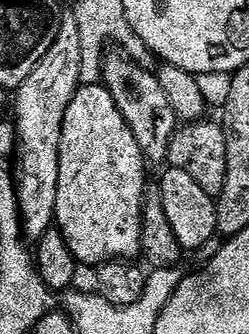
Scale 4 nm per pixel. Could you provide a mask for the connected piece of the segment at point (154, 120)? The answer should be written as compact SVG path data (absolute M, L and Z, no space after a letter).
M112 48L104 56L102 82L107 86L110 96L114 96L114 104L118 104L122 120L130 124L130 132L134 132L134 140L138 140L138 148L142 148L145 159L149 163L167 163L170 140L177 132L178 123L174 108L170 108L170 100L166 100L166 92L162 92L159 77L119 49Z

